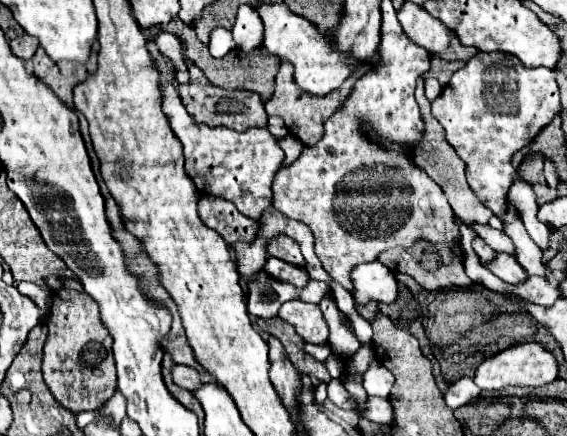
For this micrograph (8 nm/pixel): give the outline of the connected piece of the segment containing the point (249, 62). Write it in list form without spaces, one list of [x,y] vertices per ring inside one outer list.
[[[174,18],[172,22],[168,22],[168,24],[160,26],[160,28],[152,28],[154,34],[156,34],[158,30],[166,30],[166,32],[172,32],[172,34],[184,38],[186,44],[188,44],[188,56],[190,56],[190,60],[196,62],[196,66],[204,72],[204,76],[206,76],[214,86],[226,88],[226,90],[252,90],[252,92],[260,94],[262,102],[268,102],[268,100],[272,98],[272,94],[274,94],[274,78],[276,78],[278,68],[280,68],[280,58],[274,56],[274,54],[270,54],[264,46],[252,50],[250,54],[244,54],[242,50],[236,48],[236,50],[228,52],[224,58],[216,60],[216,58],[210,56],[208,48],[206,48],[200,40],[196,40],[196,32],[194,32],[190,26],[186,26],[180,18]]]

